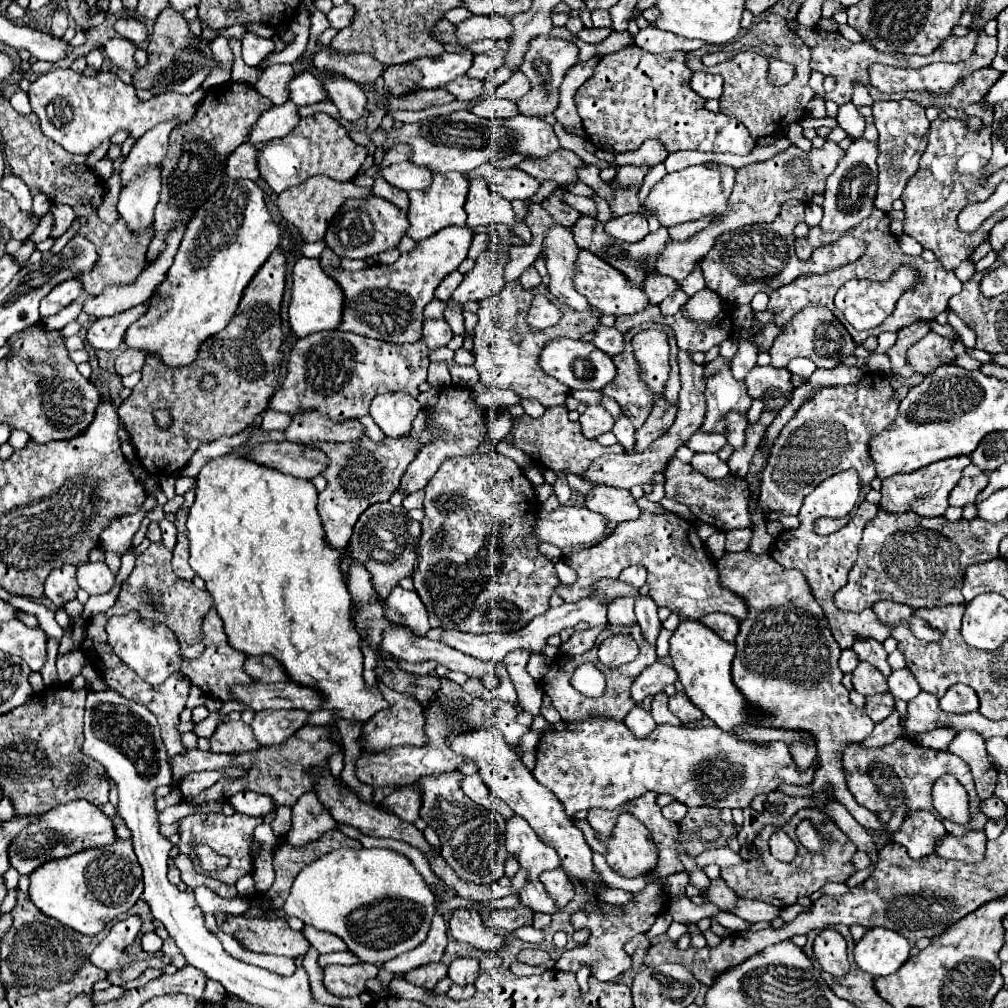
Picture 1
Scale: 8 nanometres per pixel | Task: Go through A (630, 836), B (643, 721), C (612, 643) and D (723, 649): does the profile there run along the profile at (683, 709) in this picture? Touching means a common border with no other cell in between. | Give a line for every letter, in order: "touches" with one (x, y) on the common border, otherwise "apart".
A: apart
B: apart
C: apart
D: touches (692, 702)

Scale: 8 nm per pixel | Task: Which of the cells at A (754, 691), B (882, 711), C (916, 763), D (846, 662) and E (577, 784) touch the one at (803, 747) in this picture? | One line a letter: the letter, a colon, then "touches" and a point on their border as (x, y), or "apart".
A: touches (818, 753)
B: apart
C: apart
D: apart
E: touches (796, 765)

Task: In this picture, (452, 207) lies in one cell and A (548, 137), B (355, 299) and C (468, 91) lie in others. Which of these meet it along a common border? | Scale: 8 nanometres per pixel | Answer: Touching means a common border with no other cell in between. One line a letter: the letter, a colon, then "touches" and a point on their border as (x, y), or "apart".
A: touches (447, 172)
B: touches (440, 230)
C: apart

